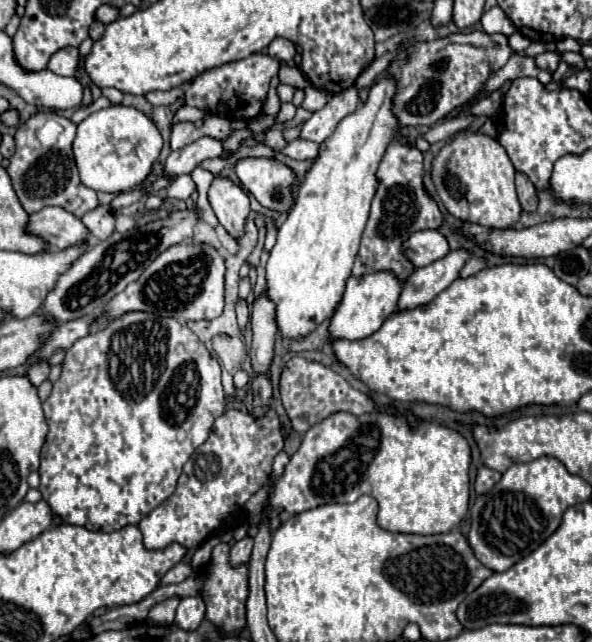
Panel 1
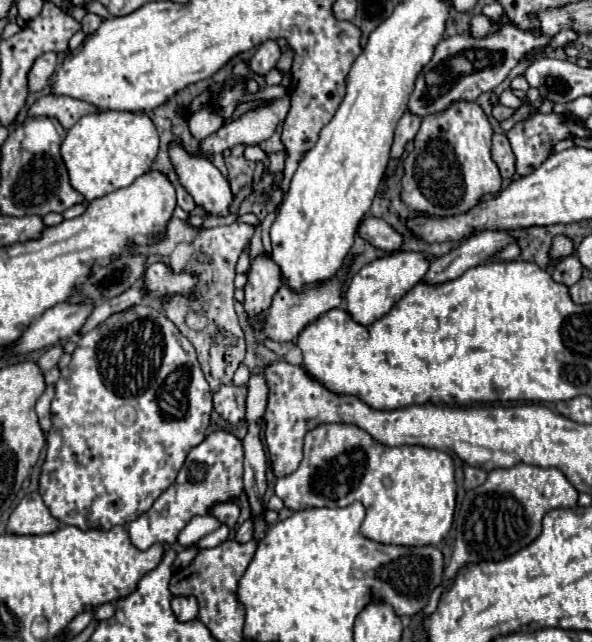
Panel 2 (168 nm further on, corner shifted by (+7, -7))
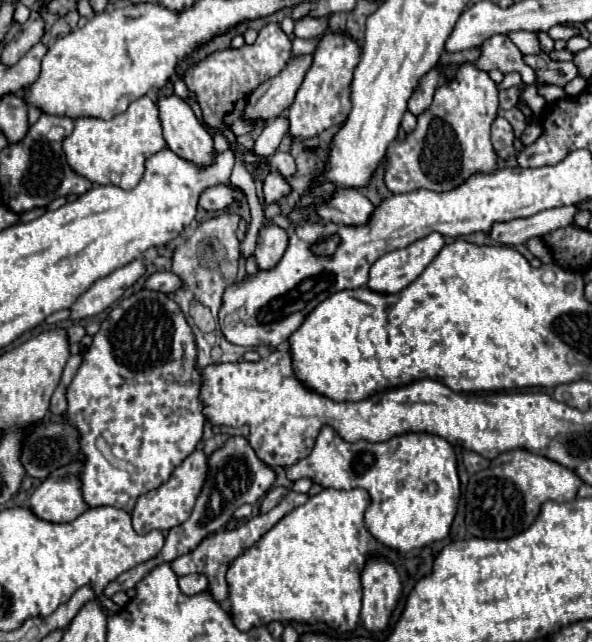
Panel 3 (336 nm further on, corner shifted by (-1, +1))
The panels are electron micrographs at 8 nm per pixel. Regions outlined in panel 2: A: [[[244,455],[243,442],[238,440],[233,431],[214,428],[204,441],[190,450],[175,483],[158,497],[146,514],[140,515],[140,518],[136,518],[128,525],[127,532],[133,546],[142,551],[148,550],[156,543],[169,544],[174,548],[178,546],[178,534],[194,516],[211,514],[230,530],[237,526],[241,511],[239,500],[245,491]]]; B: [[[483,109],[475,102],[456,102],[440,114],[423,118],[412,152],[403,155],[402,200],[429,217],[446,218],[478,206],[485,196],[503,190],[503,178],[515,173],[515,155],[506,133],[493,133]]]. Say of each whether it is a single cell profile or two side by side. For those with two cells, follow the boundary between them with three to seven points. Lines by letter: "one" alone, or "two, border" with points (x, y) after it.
A: two, border (238, 503), (229, 501), (216, 503), (208, 511), (209, 513)
B: two, border (493, 133), (491, 137), (491, 157), (504, 177)

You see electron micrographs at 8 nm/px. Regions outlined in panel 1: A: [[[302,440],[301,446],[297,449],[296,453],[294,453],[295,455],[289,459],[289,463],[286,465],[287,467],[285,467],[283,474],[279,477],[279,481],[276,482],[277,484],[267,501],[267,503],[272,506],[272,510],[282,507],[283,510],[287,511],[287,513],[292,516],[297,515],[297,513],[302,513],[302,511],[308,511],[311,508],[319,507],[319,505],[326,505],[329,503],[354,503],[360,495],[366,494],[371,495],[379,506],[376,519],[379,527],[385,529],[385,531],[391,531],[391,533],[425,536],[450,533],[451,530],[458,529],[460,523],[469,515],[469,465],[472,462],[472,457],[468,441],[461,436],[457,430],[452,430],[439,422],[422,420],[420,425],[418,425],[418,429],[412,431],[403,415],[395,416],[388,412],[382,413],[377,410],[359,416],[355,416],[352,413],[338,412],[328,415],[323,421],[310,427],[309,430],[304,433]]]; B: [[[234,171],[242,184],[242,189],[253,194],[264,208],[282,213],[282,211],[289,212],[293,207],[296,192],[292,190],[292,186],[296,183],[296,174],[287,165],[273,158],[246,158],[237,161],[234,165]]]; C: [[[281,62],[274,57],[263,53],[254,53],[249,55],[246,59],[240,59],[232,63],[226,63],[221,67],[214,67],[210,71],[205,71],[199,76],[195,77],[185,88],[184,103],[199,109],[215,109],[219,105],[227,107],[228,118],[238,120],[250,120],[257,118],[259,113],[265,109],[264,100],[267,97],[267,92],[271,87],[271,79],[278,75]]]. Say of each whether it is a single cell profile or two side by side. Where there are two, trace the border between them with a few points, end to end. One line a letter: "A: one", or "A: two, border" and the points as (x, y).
A: one
B: one
C: one

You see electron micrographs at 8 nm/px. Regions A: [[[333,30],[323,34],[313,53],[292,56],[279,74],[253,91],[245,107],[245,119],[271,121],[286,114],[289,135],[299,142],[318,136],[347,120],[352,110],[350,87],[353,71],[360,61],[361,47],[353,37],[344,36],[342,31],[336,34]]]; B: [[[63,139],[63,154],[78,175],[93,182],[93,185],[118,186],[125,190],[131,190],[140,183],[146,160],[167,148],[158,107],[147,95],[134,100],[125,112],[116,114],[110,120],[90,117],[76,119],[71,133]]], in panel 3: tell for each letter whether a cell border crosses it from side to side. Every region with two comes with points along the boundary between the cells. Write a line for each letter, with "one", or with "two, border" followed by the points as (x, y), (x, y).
A: two, border (313, 53), (311, 64), (295, 91), (295, 97), (286, 113)
B: one

